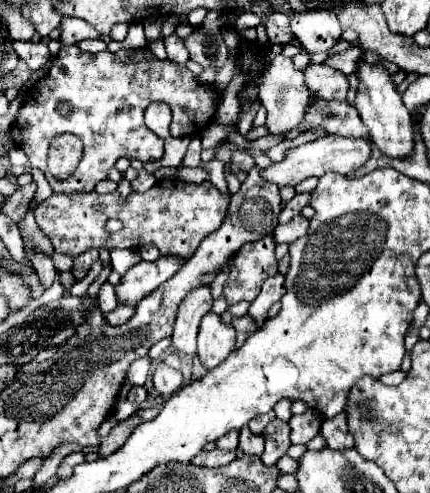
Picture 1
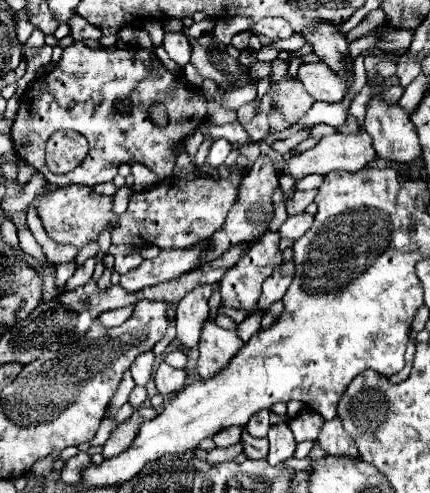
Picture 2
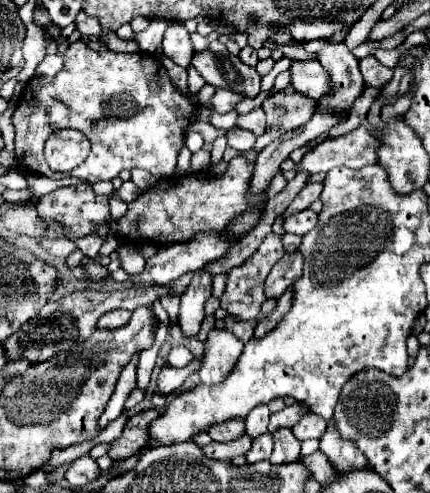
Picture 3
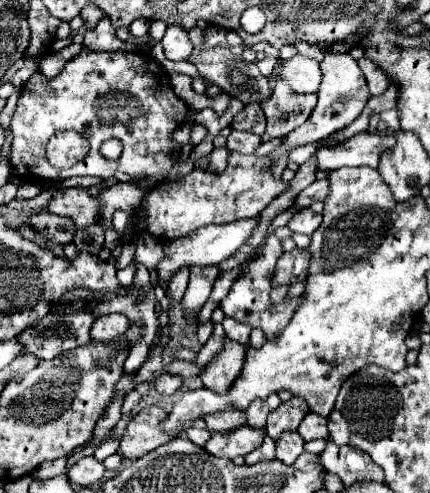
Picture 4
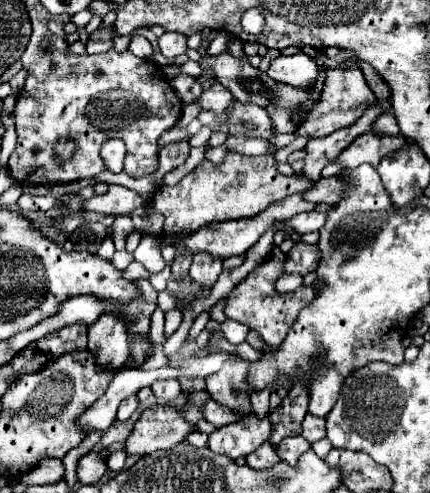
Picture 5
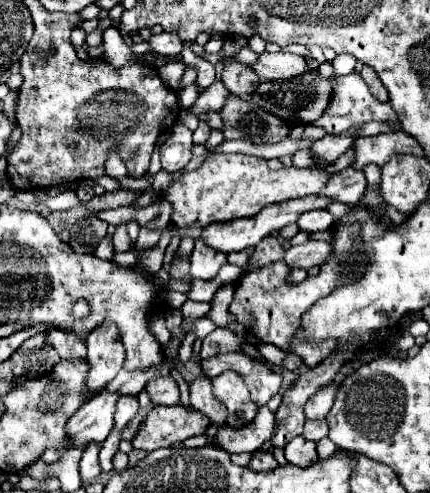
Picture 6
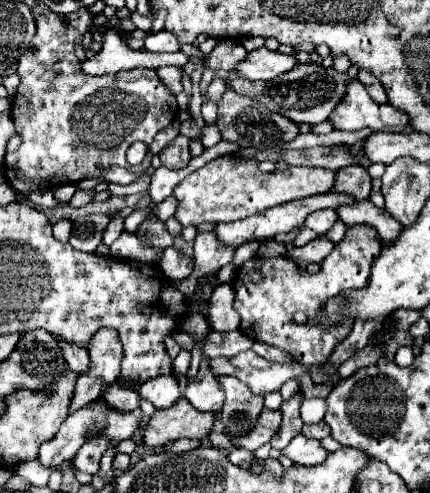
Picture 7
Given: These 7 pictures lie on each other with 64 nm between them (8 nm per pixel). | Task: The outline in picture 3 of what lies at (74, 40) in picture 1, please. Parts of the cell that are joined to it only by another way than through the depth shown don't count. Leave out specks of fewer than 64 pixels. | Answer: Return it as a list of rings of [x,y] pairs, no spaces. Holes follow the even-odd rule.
[[[80,12],[80,14],[76,16],[74,24],[76,24],[76,30],[78,30],[82,36],[86,36],[86,38],[98,38],[100,32],[102,32],[100,22],[98,22],[96,18],[88,18],[84,12]]]

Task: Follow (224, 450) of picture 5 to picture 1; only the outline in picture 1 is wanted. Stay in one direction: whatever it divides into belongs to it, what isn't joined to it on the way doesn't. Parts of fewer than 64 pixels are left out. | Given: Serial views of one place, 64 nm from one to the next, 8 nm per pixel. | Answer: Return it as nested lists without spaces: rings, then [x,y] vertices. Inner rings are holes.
[[[214,448],[212,452],[202,450],[202,452],[196,456],[196,460],[192,460],[192,464],[196,464],[196,466],[206,466],[206,468],[220,468],[220,466],[230,464],[234,458],[236,458],[236,450],[224,452],[224,450]]]

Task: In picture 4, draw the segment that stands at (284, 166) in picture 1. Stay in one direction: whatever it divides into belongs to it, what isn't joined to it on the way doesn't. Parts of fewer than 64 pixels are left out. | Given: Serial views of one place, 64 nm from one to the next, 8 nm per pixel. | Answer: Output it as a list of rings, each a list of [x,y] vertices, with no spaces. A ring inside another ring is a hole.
[[[358,132],[348,140],[332,146],[322,146],[316,152],[318,170],[334,170],[342,166],[370,166],[376,168],[380,154],[394,146],[394,136],[376,136],[370,132]]]

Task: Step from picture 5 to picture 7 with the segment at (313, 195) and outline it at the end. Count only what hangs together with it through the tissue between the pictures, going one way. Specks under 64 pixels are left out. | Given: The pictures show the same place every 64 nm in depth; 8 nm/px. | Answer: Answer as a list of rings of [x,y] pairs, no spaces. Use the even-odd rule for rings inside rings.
[[[346,166],[336,172],[336,184],[332,186],[332,192],[348,194],[356,202],[366,200],[370,194],[370,176],[366,168],[362,166]]]

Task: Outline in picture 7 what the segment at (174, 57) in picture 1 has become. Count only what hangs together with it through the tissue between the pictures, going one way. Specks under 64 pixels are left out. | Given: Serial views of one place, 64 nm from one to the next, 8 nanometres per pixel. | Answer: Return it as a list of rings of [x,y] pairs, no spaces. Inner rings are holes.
[[[160,30],[156,34],[148,34],[144,40],[144,48],[150,52],[178,52],[180,44],[176,36],[172,36],[166,30]]]

